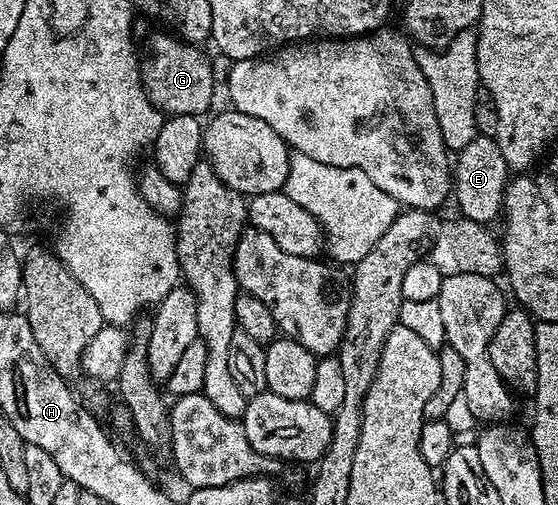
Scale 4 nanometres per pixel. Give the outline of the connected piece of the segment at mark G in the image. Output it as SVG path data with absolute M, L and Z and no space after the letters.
M158 35L151 45L154 57L142 67L144 86L155 108L163 114L174 116L190 114L197 117L211 107L214 101L214 71L209 59L200 51L199 46L175 36Z

